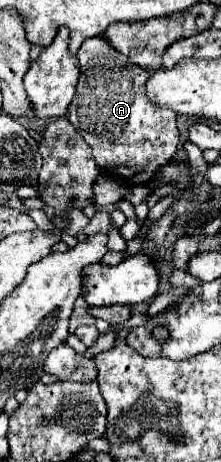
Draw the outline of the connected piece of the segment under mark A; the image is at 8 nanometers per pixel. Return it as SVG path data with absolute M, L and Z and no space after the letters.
M88 38L80 50L80 82L68 110L68 120L90 144L98 168L116 174L130 186L148 184L178 150L176 114L152 106L146 96L148 72L116 52L104 38Z

